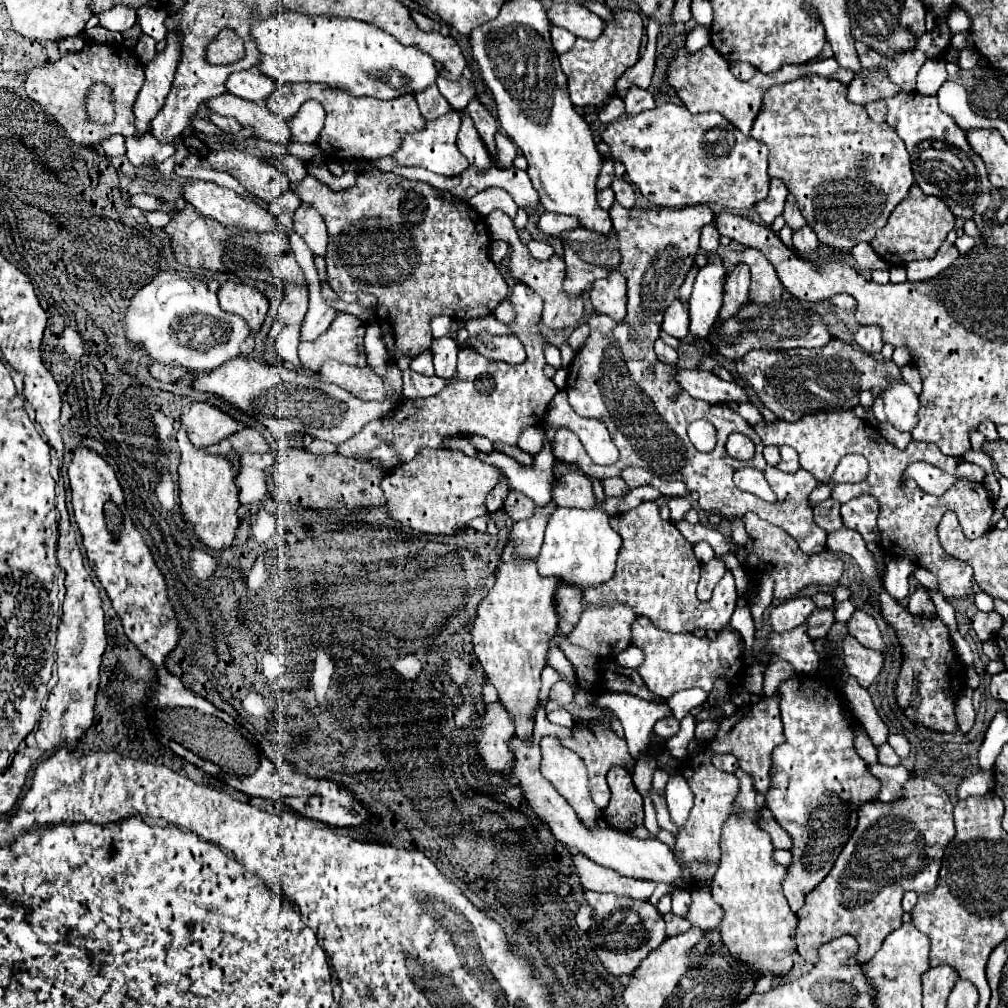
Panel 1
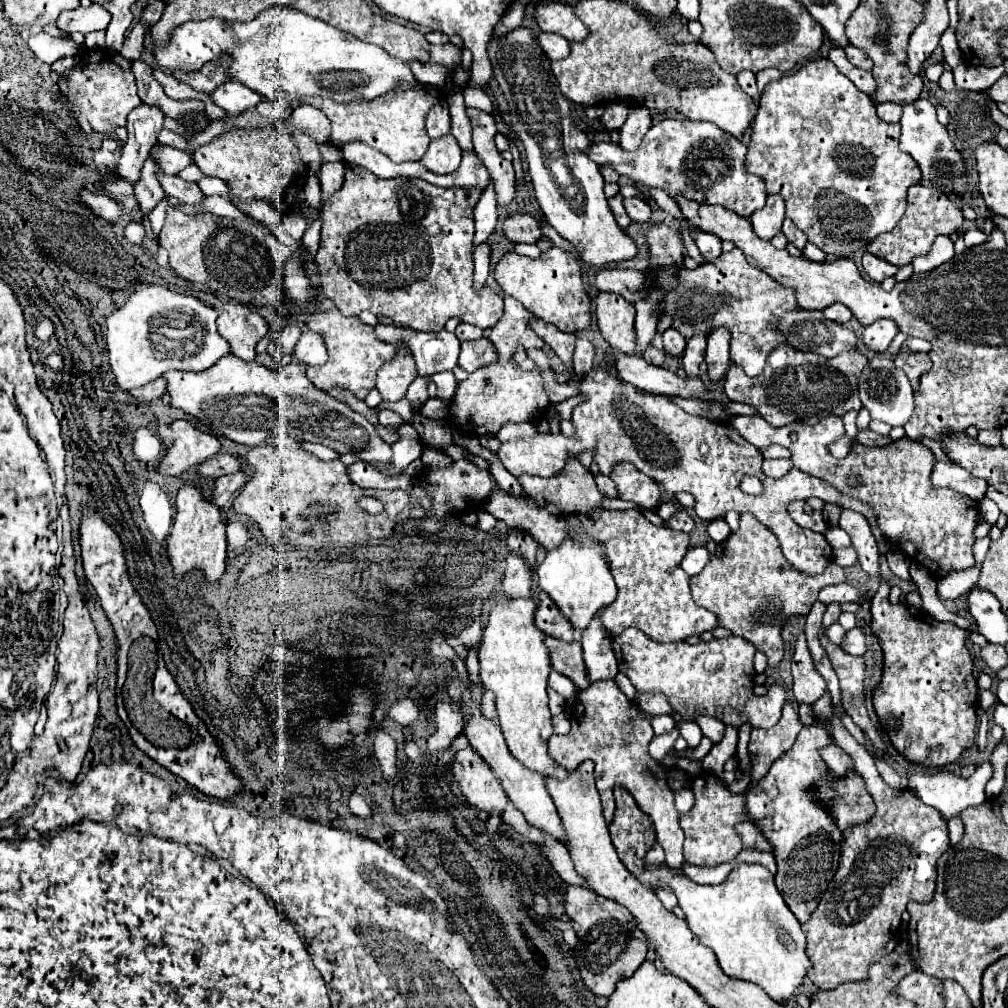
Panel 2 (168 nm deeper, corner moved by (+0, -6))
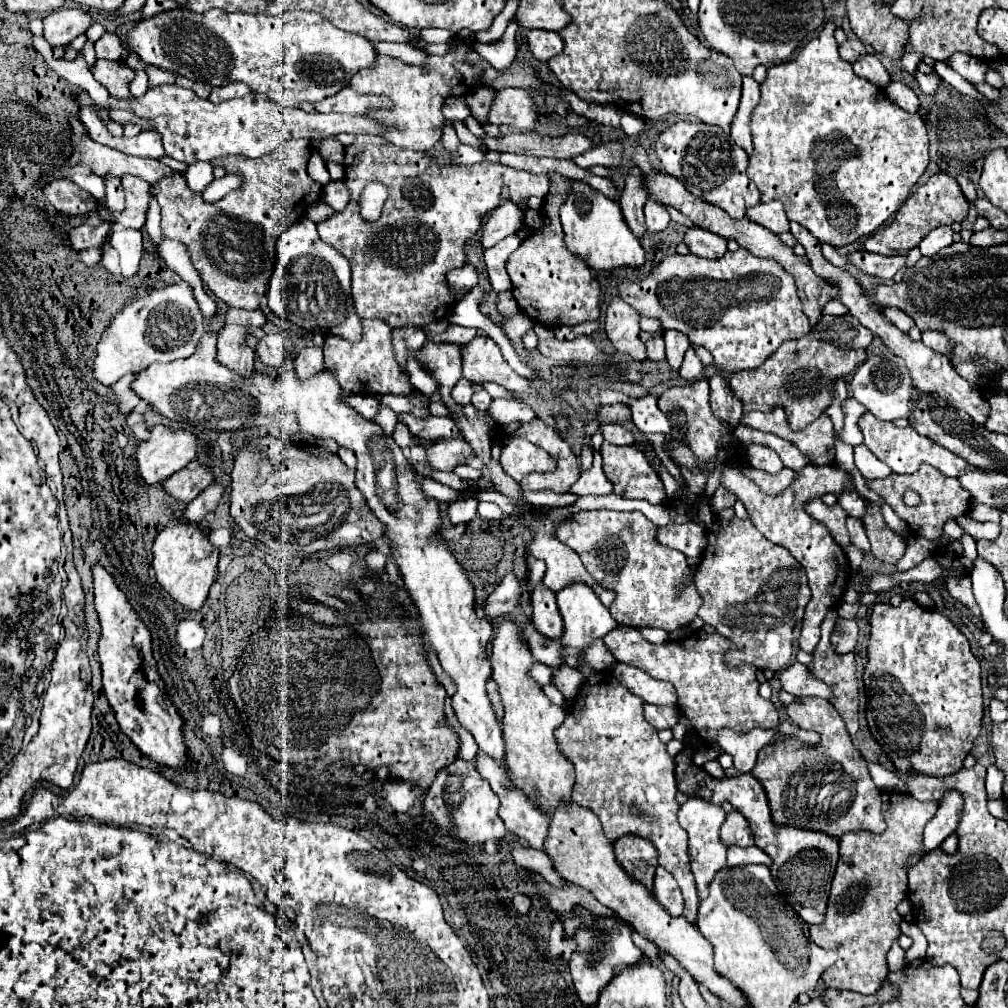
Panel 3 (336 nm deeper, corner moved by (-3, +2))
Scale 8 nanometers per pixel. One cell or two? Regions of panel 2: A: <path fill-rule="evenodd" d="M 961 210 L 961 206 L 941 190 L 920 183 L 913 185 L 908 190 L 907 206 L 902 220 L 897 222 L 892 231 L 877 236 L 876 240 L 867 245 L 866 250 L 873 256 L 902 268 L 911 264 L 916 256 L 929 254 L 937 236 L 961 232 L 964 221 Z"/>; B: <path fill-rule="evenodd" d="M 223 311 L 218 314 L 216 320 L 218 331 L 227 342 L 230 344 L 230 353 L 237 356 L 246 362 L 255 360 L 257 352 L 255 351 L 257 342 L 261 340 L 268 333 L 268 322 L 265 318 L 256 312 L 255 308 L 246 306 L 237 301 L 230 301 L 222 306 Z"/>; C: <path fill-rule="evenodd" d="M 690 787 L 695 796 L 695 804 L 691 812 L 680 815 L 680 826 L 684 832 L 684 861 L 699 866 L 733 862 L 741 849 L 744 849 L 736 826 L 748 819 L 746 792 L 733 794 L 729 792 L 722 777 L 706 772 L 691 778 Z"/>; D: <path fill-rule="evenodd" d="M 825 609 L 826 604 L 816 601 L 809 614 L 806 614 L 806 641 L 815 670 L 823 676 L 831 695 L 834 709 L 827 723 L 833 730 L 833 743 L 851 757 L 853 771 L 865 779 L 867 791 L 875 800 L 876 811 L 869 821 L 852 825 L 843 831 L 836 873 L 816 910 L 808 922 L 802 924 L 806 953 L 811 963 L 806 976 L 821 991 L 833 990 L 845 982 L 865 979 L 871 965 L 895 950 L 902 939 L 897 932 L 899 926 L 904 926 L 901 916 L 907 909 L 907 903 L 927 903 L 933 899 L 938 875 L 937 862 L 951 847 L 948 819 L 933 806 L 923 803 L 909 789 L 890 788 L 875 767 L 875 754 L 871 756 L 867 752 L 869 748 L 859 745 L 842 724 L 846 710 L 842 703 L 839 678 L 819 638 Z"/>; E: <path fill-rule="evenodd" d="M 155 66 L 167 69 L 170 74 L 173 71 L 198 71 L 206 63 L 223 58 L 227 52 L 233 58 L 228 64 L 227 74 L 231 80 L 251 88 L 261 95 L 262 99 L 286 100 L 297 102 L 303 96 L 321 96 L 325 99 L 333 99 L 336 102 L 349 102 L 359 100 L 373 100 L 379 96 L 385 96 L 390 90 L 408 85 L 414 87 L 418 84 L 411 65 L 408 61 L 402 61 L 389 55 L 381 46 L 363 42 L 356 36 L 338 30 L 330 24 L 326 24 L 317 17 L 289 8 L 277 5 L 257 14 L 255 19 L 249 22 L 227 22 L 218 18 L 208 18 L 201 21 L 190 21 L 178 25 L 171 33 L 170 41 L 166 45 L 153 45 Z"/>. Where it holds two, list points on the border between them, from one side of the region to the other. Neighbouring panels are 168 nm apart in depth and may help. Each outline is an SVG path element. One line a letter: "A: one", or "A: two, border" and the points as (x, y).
A: one
B: one
C: one
D: one
E: one

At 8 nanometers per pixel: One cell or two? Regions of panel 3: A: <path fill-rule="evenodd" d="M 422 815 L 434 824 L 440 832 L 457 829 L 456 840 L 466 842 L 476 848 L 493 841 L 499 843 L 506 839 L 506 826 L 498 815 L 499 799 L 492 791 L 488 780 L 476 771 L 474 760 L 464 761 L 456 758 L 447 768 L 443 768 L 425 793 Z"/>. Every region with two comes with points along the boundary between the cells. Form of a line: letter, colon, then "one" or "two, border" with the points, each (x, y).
A: one

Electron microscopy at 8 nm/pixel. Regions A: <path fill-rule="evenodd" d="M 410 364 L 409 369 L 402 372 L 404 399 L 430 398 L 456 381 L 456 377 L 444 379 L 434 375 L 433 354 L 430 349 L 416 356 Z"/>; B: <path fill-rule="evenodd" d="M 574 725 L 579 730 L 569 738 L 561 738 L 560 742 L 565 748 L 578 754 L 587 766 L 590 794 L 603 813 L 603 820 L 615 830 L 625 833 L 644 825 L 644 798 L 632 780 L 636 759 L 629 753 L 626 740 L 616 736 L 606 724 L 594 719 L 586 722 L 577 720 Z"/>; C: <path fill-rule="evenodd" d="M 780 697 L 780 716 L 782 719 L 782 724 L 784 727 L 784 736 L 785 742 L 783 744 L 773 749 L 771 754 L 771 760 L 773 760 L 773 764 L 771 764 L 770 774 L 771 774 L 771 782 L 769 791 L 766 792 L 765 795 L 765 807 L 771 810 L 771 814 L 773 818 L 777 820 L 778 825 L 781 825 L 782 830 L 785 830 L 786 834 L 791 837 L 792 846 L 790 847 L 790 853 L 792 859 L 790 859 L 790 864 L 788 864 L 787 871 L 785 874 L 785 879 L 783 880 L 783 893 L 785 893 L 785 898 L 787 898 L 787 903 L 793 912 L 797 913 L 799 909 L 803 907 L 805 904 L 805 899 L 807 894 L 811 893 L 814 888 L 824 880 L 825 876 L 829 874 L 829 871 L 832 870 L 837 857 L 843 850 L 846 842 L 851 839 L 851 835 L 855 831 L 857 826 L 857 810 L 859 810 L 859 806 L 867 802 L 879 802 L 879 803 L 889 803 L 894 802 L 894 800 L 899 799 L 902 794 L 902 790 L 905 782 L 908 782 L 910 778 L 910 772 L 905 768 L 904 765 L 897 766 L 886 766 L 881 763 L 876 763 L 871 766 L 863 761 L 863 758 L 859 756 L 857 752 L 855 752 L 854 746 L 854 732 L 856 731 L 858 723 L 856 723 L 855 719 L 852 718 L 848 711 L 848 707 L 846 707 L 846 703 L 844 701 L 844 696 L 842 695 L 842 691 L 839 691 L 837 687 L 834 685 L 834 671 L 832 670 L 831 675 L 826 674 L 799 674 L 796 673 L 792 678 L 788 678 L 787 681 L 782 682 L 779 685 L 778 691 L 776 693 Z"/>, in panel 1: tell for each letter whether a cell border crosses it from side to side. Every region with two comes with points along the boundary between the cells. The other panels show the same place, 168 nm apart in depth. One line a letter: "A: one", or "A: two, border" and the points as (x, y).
A: two, border (409, 369), (424, 375), (433, 375)
B: two, border (631, 775), (622, 766), (614, 766), (605, 775), (610, 796), (608, 803), (601, 811)
C: two, border (868, 766), (868, 771), (880, 783), (872, 800)

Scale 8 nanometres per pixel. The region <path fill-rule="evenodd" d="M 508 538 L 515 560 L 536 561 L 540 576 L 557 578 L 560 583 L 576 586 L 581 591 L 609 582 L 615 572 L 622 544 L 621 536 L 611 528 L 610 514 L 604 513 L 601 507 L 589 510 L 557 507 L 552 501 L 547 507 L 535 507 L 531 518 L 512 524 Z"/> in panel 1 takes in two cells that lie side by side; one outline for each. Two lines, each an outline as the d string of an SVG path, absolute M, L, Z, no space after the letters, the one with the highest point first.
M551 501L547 507L535 507L531 518L512 524L508 542L515 560L536 561L544 542L548 519L556 508L555 502Z
M558 507L548 519L544 542L536 558L538 574L542 577L557 578L560 583L576 586L581 591L592 586L605 585L605 582L609 582L615 572L621 544L621 536L611 528L610 514L604 513L601 507L593 507L589 510Z

